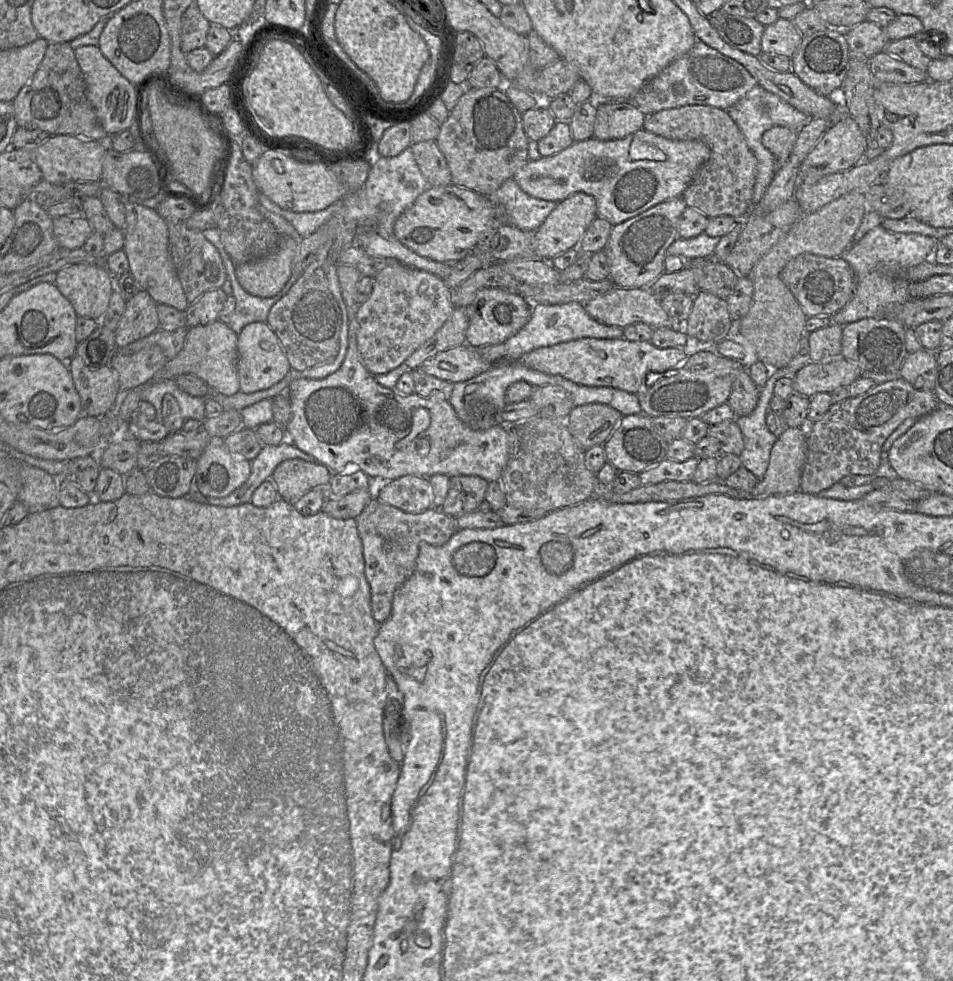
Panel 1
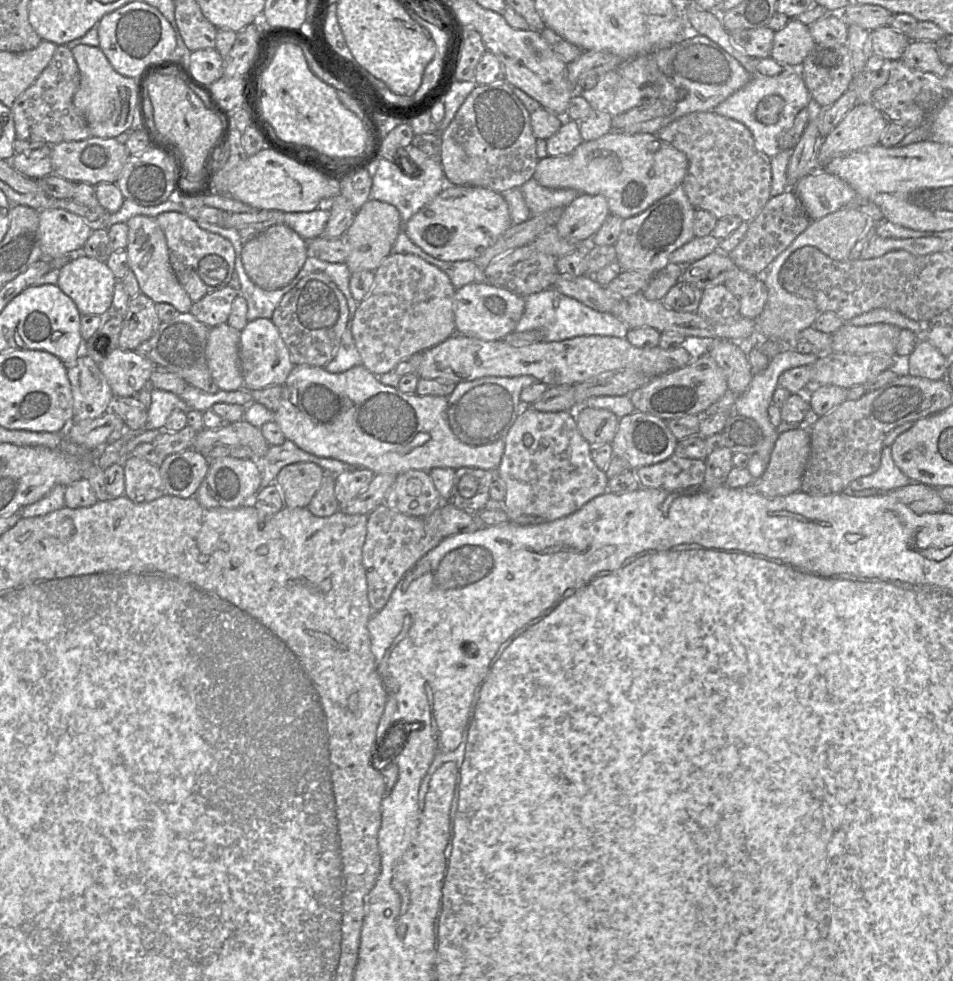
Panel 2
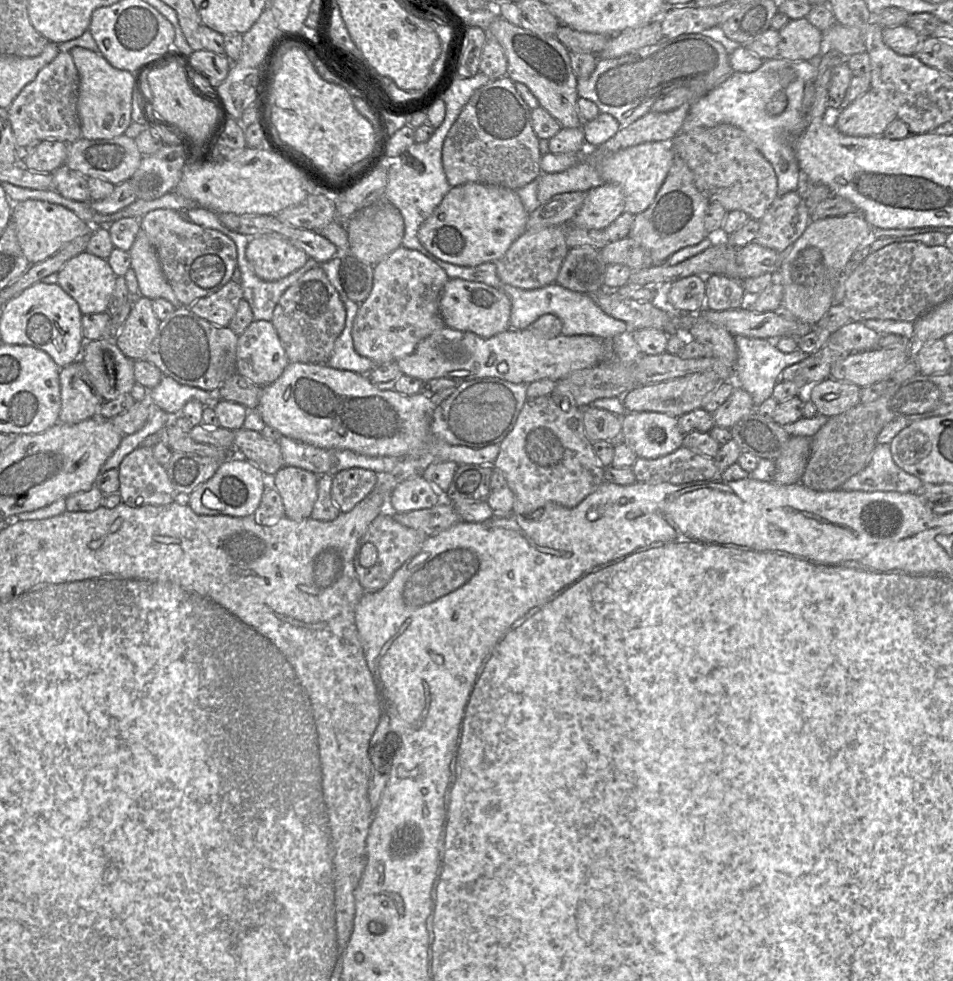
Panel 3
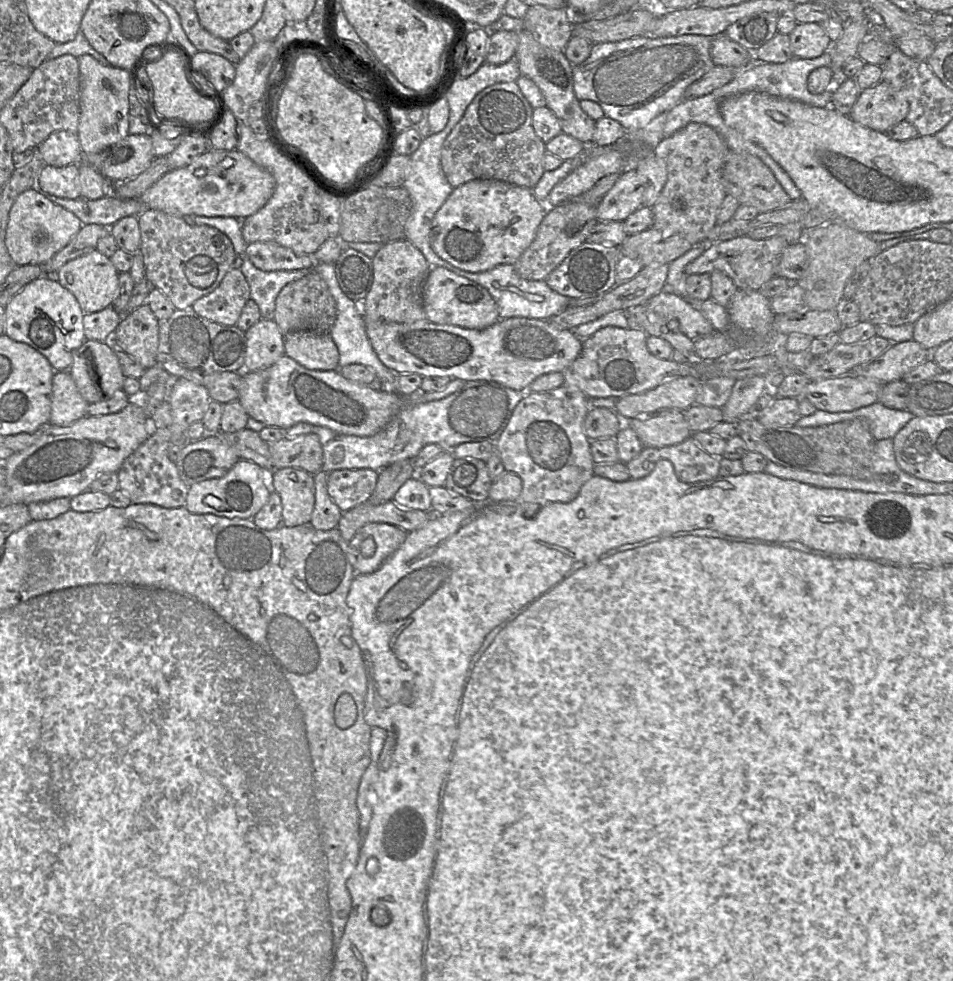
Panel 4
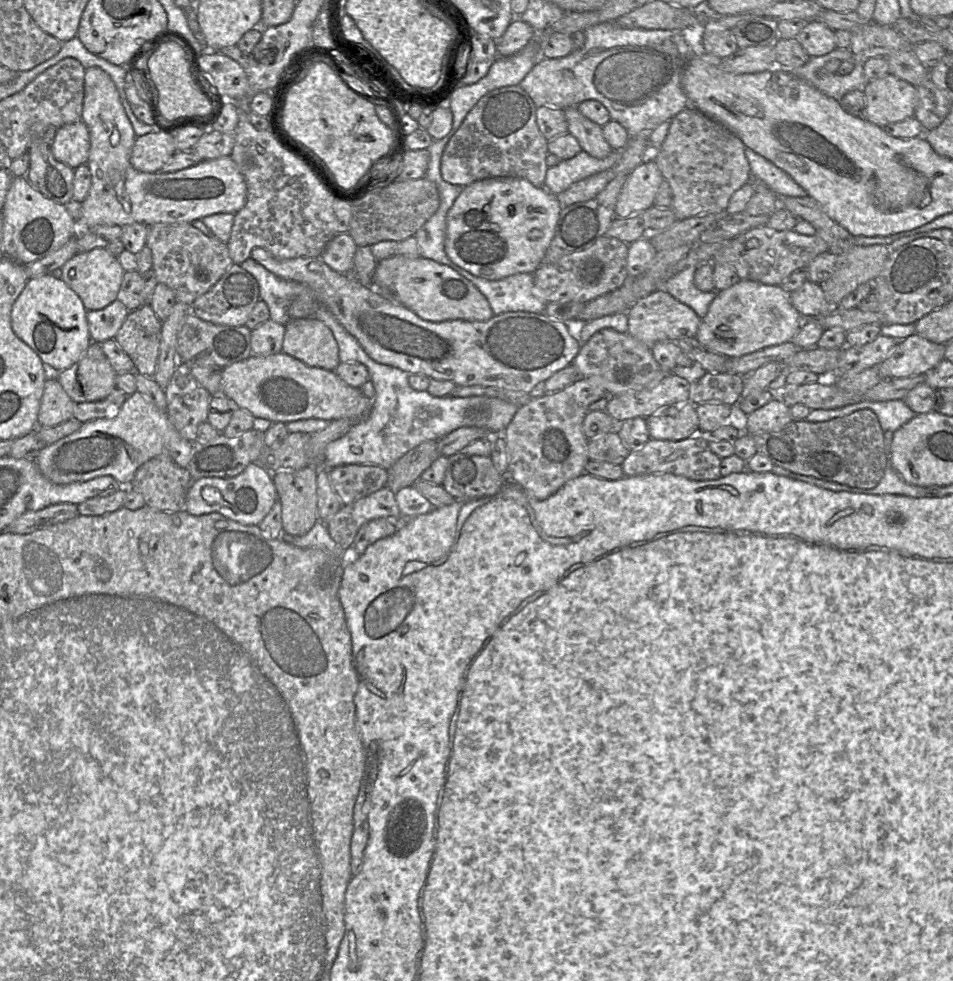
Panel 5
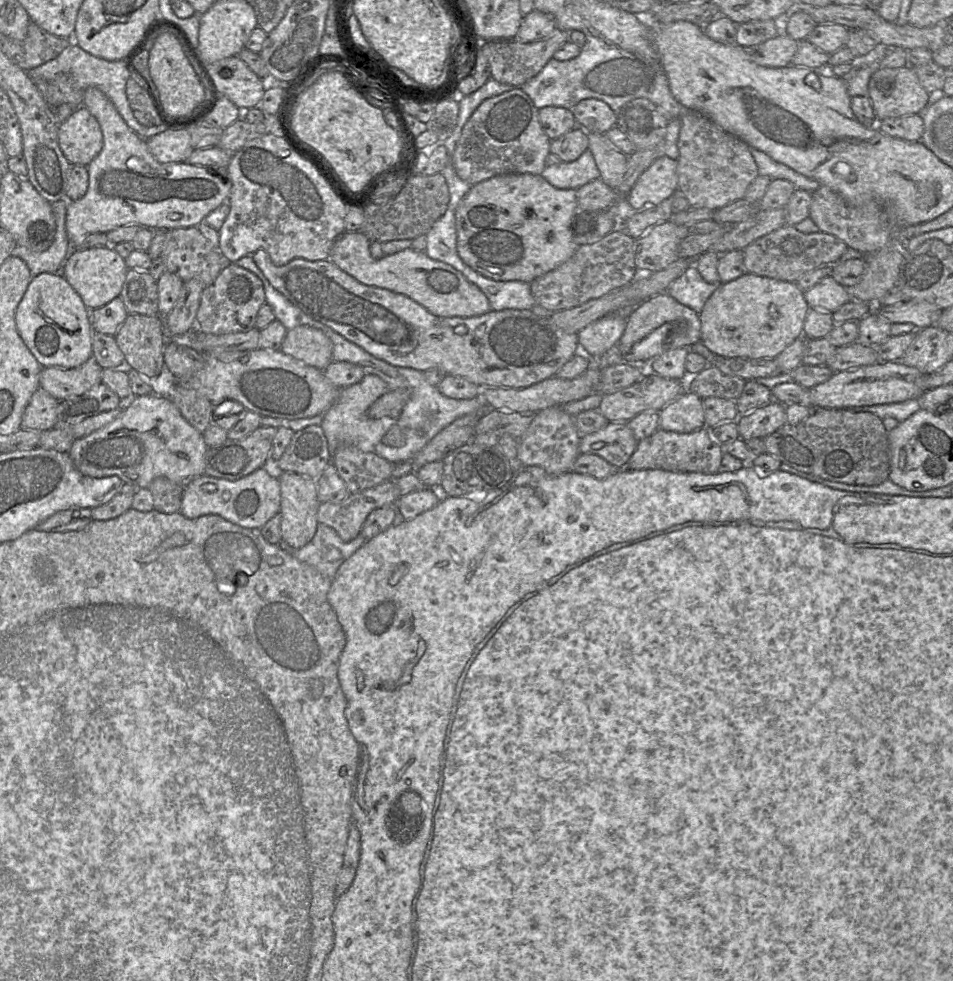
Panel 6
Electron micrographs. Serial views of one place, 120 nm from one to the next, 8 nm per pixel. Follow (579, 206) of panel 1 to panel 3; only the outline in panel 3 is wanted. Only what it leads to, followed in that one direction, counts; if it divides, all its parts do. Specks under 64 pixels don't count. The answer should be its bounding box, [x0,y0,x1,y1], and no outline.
[572,183,625,230]

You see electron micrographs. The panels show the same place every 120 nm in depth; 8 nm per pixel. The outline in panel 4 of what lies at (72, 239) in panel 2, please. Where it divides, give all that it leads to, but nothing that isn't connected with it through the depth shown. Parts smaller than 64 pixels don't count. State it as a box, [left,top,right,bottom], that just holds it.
[4,187,82,266]

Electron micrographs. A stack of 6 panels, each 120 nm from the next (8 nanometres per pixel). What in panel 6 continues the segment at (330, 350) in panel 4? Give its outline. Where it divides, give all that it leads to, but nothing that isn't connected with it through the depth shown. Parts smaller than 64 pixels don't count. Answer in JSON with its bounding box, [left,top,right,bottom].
[280,326,332,371]

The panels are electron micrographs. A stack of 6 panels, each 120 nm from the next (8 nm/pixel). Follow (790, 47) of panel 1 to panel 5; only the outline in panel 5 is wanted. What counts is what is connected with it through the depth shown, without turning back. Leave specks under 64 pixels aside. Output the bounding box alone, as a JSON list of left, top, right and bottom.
[795,20,837,57]

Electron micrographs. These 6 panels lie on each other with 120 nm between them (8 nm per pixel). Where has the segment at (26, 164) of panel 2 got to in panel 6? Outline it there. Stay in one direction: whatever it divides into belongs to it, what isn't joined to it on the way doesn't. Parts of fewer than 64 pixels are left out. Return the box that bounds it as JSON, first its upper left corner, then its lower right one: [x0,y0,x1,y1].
[58,105,103,166]

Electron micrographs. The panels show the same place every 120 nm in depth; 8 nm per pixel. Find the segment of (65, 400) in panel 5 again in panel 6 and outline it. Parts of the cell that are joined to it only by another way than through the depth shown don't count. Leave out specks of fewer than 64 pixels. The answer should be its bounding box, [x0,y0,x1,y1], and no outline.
[21,387,60,430]

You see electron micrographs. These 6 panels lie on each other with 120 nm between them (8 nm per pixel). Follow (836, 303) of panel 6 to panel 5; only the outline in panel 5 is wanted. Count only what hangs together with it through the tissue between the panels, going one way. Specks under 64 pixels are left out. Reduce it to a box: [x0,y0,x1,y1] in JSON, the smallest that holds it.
[790,281,833,318]

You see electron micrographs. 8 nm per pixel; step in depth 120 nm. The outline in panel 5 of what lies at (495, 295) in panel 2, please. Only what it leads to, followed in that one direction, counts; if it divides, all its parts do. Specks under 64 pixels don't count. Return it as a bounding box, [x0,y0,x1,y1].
[369,255,494,322]

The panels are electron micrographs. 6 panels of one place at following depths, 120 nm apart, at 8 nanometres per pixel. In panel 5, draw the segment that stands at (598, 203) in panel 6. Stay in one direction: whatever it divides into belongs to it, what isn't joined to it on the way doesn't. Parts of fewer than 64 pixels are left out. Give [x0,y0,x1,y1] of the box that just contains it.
[557,169,615,207]

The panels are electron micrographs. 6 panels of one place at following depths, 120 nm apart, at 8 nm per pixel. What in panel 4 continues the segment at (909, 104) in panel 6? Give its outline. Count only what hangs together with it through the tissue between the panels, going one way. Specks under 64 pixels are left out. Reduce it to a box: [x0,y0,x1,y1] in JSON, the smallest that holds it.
[849,81,909,132]

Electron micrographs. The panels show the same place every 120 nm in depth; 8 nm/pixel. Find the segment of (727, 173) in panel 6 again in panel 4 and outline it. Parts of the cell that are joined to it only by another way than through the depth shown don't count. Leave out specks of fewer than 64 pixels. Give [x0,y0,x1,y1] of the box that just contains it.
[651,122,730,246]

